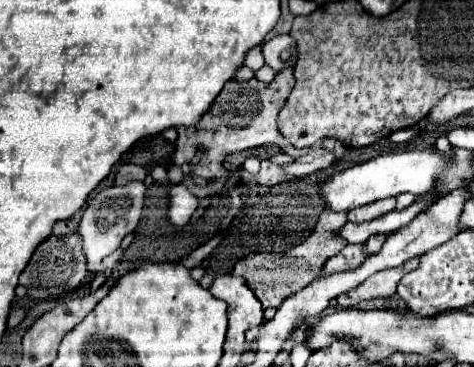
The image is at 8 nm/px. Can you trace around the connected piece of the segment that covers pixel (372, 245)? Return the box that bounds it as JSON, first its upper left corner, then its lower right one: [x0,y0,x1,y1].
[364,235,386,256]

